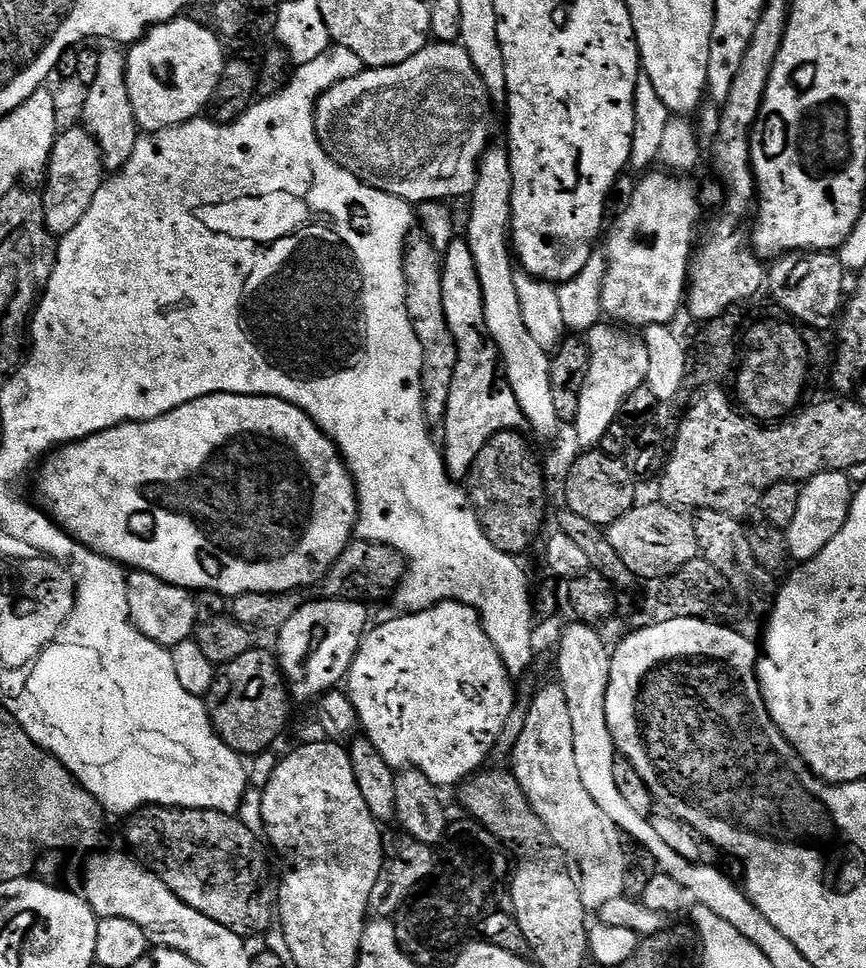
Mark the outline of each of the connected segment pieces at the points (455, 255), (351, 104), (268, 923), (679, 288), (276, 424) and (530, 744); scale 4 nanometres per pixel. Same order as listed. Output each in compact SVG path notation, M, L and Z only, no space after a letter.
M467 239L454 240L442 252L442 306L446 306L446 322L450 326L458 354L454 382L450 382L450 402L446 406L446 418L442 425L442 455L449 477L464 482L467 481L468 471L478 450L486 446L492 435L523 429L526 421L518 406L518 398L514 398L514 390L502 371L500 352L486 330L482 282L478 282L474 254L470 254Z
M430 42L425 48L418 50L418 54L414 54L414 58L406 58L406 62L402 62L398 66L369 68L359 72L354 78L346 78L342 82L338 82L330 90L323 92L320 95L320 101L316 104L316 133L320 139L320 145L324 147L328 157L350 174L357 176L364 184L382 190L397 200L406 200L409 205L428 206L433 202L456 200L459 196L471 197L478 178L480 162L484 158L484 153L493 143L492 111L494 111L494 105L486 90L486 82L482 82L482 78L478 78L478 70L474 70L474 62L470 62L470 54L466 54L464 47L458 42L454 44Z
M149 806L131 813L124 836L133 853L147 862L160 881L186 906L214 918L226 930L245 938L260 936L274 928L278 916L278 896L272 893L272 872L268 869L268 856L260 849L256 836L240 821L239 815L231 816L218 810L205 808L161 808Z
M649 171L637 179L634 198L630 198L630 206L626 206L621 216L615 217L613 224L616 225L608 236L608 252L606 251L608 265L606 278L602 282L603 315L617 325L631 326L633 329L637 328L636 330L649 328L652 324L671 325L676 311L679 308L681 311L686 300L690 265L694 260L696 223L700 220L700 208L702 209L698 188L688 181L691 179L673 178L663 171L660 171L661 173L656 171Z
M216 392L212 396L186 402L186 406L178 406L170 410L170 414L162 414L153 420L113 424L110 430L93 432L85 440L73 440L57 447L39 468L40 477L36 480L39 507L79 544L86 545L121 566L137 572L149 572L179 588L201 588L204 592L217 592L225 598L242 594L308 590L311 584L312 587L317 585L328 575L334 562L338 562L340 555L347 550L358 528L356 483L352 481L352 473L337 450L336 443L302 408L294 406L289 400L274 398L271 394Z
M559 683L546 685L533 698L532 704L527 705L527 710L526 726L510 755L510 770L518 778L526 798L530 798L530 806L534 806L538 818L542 818L546 830L554 838L556 847L561 848L578 865L579 875L588 891L587 903L599 910L604 901L618 898L625 891L628 860L620 845L621 837L615 824L608 820L607 815L590 798L589 791L582 786L577 759L574 758L570 702L566 702L566 694L560 689Z

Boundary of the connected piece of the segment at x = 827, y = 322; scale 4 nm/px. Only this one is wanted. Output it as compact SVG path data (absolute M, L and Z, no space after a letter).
M789 252L771 265L766 276L766 284L772 288L772 296L780 303L784 312L789 312L793 321L799 322L805 329L828 328L837 323L846 303L844 275L846 269L839 255L831 252Z

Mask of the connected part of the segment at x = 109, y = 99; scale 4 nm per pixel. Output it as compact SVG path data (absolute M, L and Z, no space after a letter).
M104 46L99 49L98 74L92 84L87 85L84 96L83 127L96 140L100 153L104 156L104 166L108 170L119 170L134 152L138 139L138 129L134 110L130 106L130 90L126 80L125 53L116 46Z

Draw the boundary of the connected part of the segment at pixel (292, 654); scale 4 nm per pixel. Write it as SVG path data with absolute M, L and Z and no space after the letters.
M315 599L305 602L302 610L278 629L280 669L284 671L290 695L296 702L316 702L325 692L333 691L339 685L336 683L347 677L370 628L370 612L364 609L367 607L361 601Z

